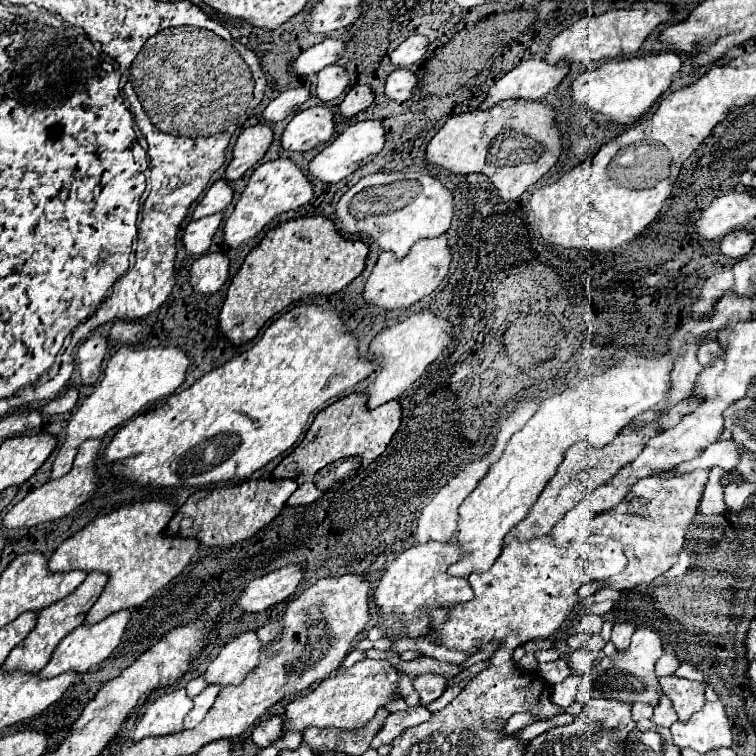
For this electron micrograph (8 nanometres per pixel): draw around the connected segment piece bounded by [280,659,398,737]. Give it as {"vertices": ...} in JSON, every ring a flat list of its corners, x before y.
{"vertices":[[364,659,354,663,346,671,332,673,330,677,322,679,310,693,306,695,296,695,288,701,286,705,286,715,284,715,284,725,282,725,282,735,290,731,304,731,308,727,316,729,346,729,354,731,364,727,376,713,376,709,384,707,392,697,396,695,394,683,398,679,398,671,390,661,376,661,376,659]]}

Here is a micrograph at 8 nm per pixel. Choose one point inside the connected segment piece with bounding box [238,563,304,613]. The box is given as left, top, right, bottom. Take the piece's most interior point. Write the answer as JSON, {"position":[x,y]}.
{"position":[278,585]}

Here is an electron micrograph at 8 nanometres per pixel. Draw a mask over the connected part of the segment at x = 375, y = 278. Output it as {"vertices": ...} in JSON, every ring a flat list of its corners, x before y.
{"vertices":[[440,235,438,239,422,239,414,243,404,259,394,259,392,253,380,253,362,291,364,303,388,311,406,309,412,303,430,295,438,287,438,283,448,273,448,265,450,265,450,249,448,249,446,235]]}

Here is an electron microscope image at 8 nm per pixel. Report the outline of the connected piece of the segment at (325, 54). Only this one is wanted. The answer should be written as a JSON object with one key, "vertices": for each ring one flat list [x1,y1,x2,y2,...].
{"vertices":[[324,39,322,43,302,51,292,61,290,67,298,75,312,75,324,69,326,65,332,65,338,57,342,57,342,53,344,53,344,43,340,39]]}

